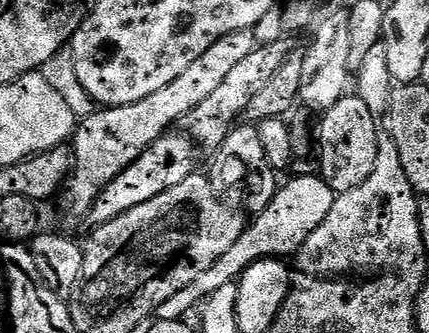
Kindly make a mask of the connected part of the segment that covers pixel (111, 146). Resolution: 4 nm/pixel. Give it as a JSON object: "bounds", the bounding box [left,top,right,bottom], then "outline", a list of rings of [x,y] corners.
{"bounds":[61,29,257,215],"outline":[[[254,29],[242,30],[241,32],[229,32],[229,36],[221,36],[209,52],[203,53],[200,58],[177,80],[170,84],[165,84],[158,92],[153,92],[153,96],[145,96],[145,100],[137,100],[137,104],[125,104],[124,106],[109,106],[96,109],[96,114],[91,114],[87,119],[80,121],[76,125],[73,135],[73,165],[70,175],[62,187],[61,199],[63,206],[71,214],[90,215],[91,208],[103,189],[114,180],[119,173],[137,156],[141,156],[152,146],[158,138],[163,137],[172,129],[174,124],[182,123],[183,117],[197,104],[202,102],[217,92],[217,88],[229,77],[229,72],[240,62],[253,52],[257,45]]]}

